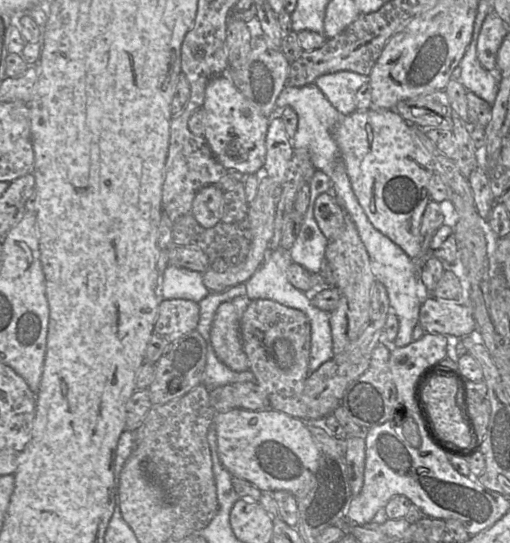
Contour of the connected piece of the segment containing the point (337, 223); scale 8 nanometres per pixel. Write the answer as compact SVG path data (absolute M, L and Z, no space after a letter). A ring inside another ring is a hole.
M323 193L314 203L317 225L328 240L337 238L344 225L344 210L333 195Z

